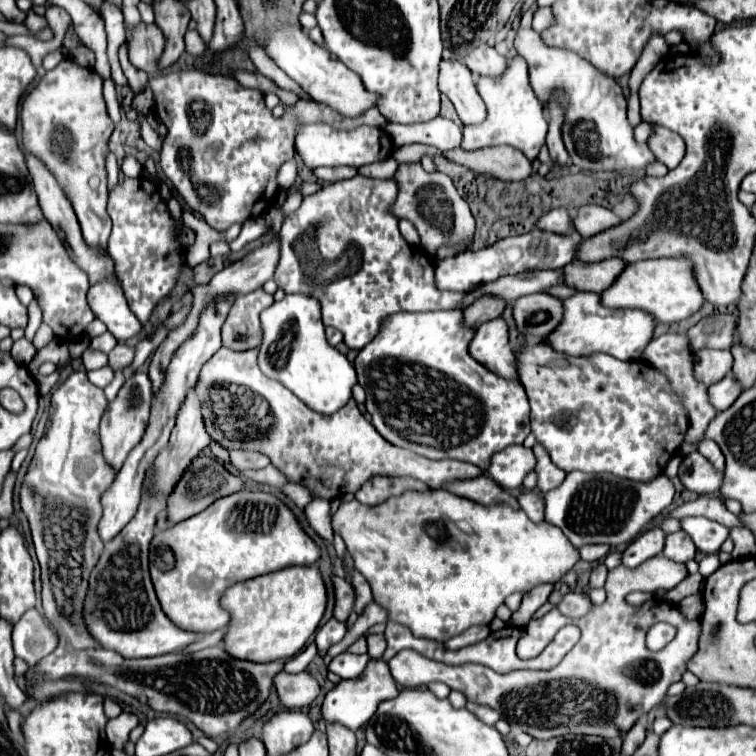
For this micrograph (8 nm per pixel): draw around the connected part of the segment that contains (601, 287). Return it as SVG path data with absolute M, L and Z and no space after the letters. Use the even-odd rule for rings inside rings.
M620 257L606 259L598 263L586 263L586 261L572 261L564 267L564 281L566 285L578 289L578 291L594 291L602 293L606 291L618 275L624 271L628 263Z

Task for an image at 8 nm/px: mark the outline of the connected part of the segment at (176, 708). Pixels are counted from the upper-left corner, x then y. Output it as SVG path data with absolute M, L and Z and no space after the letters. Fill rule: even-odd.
M74 371L52 393L50 425L44 437L38 441L34 459L22 483L20 505L22 505L24 515L28 517L32 539L36 545L36 555L42 567L44 615L60 637L60 645L48 657L44 657L34 667L30 667L30 671L26 673L28 687L34 687L36 683L42 683L42 681L80 677L80 681L86 685L102 683L116 691L124 691L130 697L136 697L140 703L144 703L144 697L146 697L146 705L150 709L188 719L204 735L212 739L224 733L234 733L242 725L242 721L254 715L258 707L270 697L270 691L274 687L272 679L276 673L284 669L284 661L272 661L272 663L242 661L242 659L230 657L224 647L210 647L210 649L200 649L194 653L168 653L168 655L148 657L148 659L126 659L120 653L112 653L110 649L104 649L86 629L82 613L84 613L88 579L102 553L102 541L96 531L96 525L102 517L100 495L110 487L110 481L114 477L112 469L104 463L100 437L98 437L98 423L100 423L102 411L104 411L104 391L88 381L86 371Z

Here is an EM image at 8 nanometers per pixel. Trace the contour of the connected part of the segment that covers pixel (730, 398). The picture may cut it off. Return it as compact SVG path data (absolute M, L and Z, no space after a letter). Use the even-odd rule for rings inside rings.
M726 375L722 381L708 387L710 401L718 411L728 409L738 399L740 391L742 391L742 385L738 385L738 381L734 381L732 375Z

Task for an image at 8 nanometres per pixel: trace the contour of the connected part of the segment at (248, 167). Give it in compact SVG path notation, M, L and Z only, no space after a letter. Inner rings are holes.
M140 23L136 29L128 31L128 45L130 45L130 63L134 63L140 71L148 75L148 87L154 93L154 109L160 121L168 127L168 135L162 145L160 165L166 177L174 183L178 193L184 201L192 207L192 211L200 213L210 227L224 231L234 223L244 223L250 217L262 215L270 205L268 201L276 199L278 193L278 169L284 161L294 157L294 133L298 123L324 122L330 123L336 129L354 129L358 125L372 125L372 127L386 127L386 119L380 115L376 107L370 107L368 113L358 117L346 117L334 111L326 103L316 103L315 100L300 100L285 110L282 119L274 119L270 109L264 105L264 95L254 89L246 89L236 83L232 77L224 75L210 75L206 71L168 71L162 73L158 69L158 61L165 47L165 38L157 25Z

